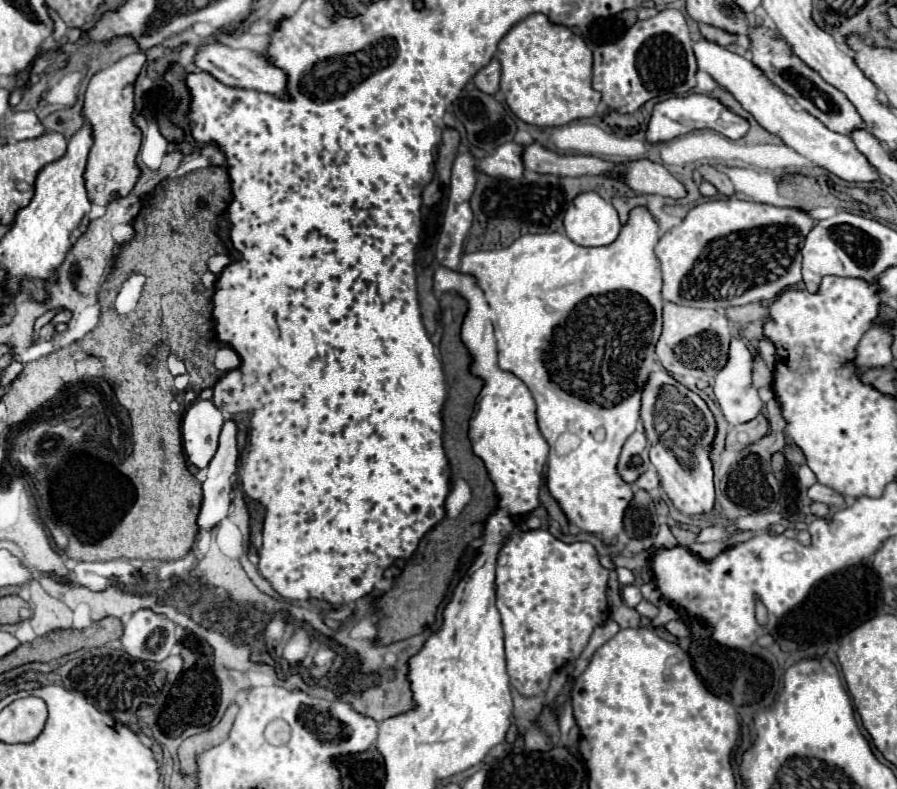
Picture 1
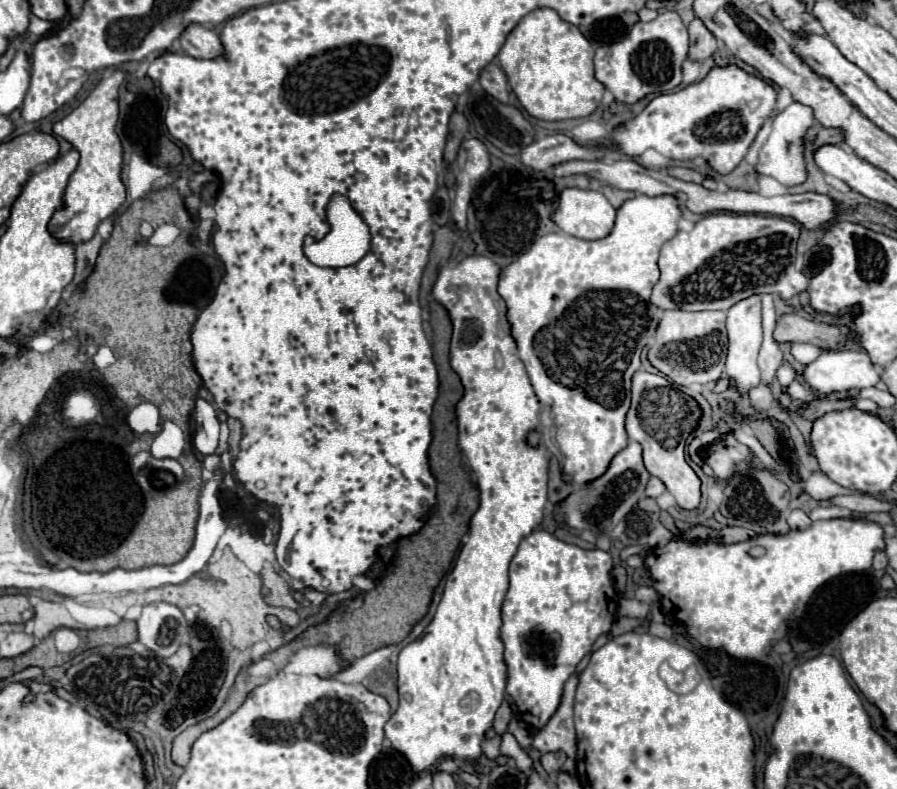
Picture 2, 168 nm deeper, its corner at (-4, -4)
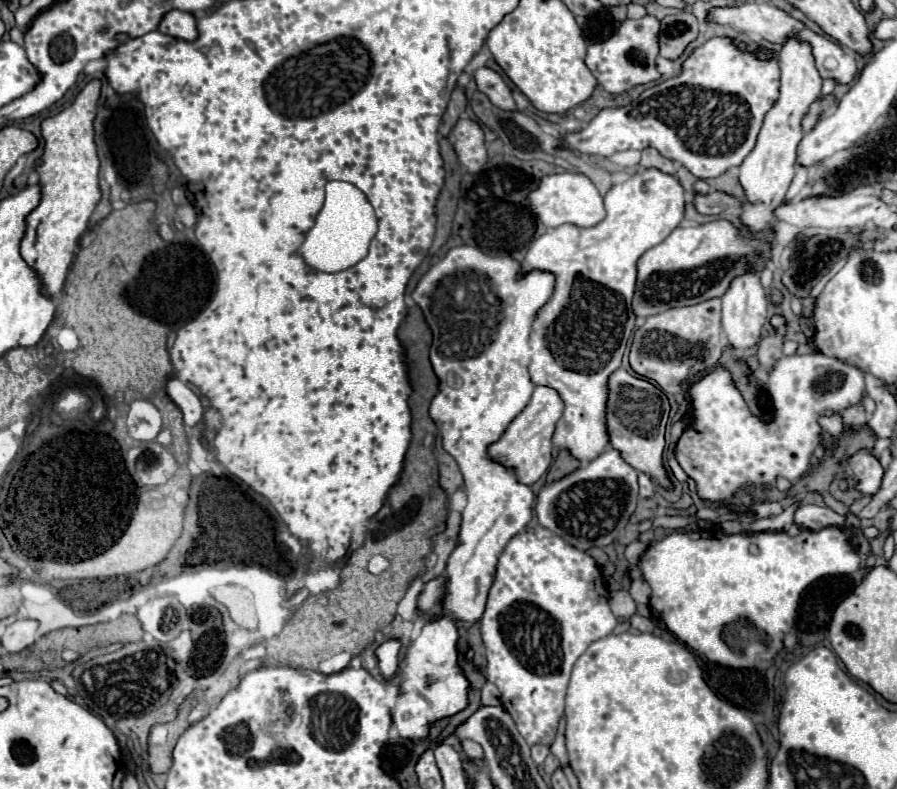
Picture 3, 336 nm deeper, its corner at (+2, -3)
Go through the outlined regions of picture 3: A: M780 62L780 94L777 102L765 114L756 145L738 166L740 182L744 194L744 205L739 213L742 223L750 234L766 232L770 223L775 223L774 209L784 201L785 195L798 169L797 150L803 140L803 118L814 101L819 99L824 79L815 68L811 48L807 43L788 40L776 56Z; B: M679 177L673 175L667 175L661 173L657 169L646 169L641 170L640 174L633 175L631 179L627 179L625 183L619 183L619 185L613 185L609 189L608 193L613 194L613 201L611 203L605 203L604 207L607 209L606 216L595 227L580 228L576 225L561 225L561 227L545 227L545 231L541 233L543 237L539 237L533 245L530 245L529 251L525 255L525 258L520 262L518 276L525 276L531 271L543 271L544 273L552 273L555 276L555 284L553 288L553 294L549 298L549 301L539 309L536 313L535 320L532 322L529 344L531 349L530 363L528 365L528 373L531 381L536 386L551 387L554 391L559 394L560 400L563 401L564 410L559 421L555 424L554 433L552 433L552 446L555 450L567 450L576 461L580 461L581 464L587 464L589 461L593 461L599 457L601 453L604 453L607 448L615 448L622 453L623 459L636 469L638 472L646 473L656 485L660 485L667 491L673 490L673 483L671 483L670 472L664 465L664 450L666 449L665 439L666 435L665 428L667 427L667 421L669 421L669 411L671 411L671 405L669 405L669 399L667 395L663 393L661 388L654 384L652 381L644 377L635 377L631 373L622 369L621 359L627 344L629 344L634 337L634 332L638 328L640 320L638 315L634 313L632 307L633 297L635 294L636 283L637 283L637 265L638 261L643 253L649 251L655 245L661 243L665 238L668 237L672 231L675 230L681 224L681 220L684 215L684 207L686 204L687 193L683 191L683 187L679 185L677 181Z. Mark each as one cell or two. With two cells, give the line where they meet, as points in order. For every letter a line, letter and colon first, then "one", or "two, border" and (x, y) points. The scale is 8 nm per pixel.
A: one
B: two, border (620, 368), (617, 368), (607, 381), (605, 418), (610, 447)

